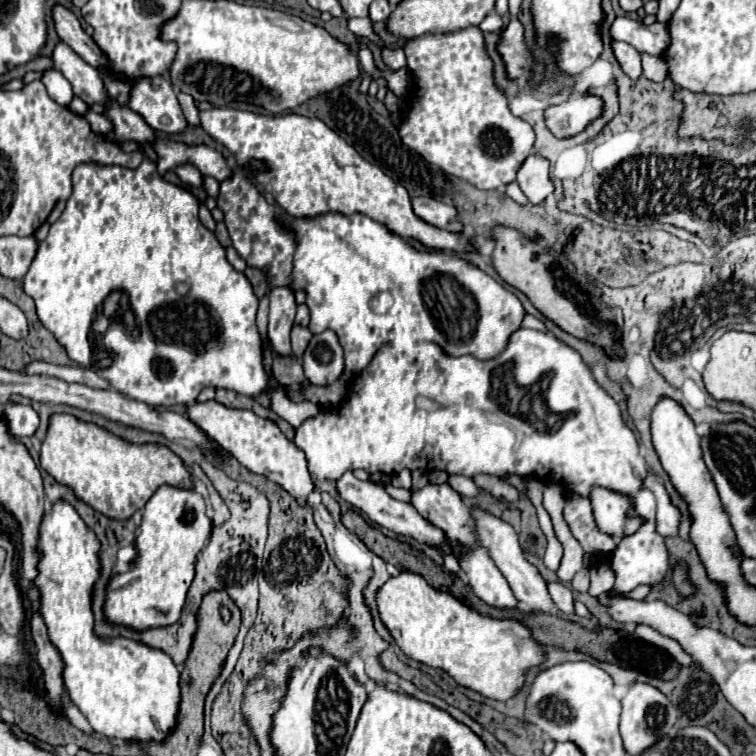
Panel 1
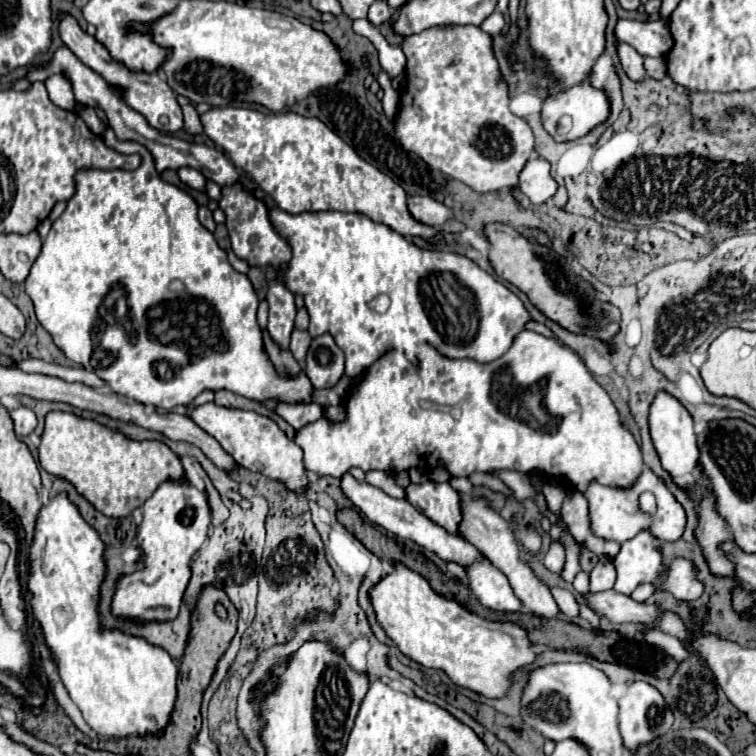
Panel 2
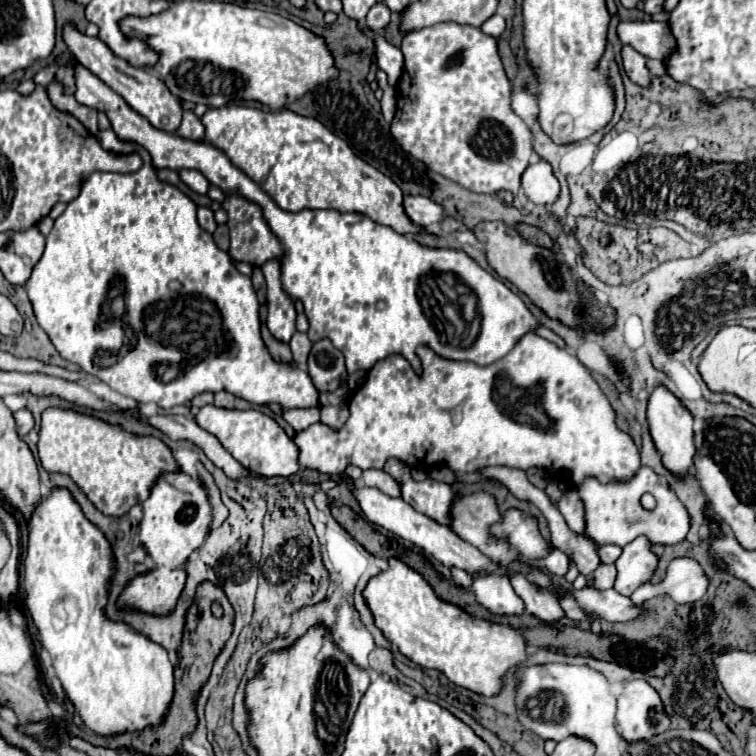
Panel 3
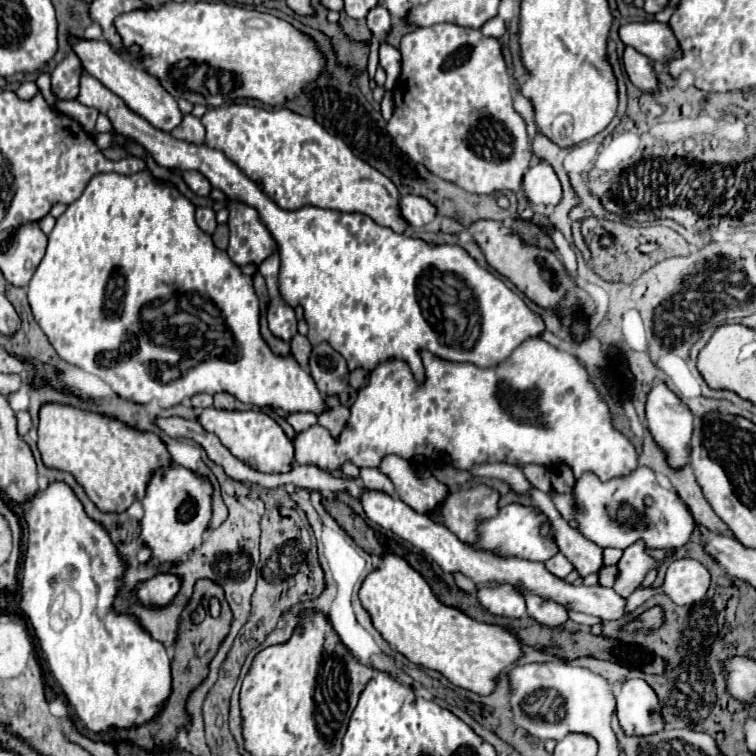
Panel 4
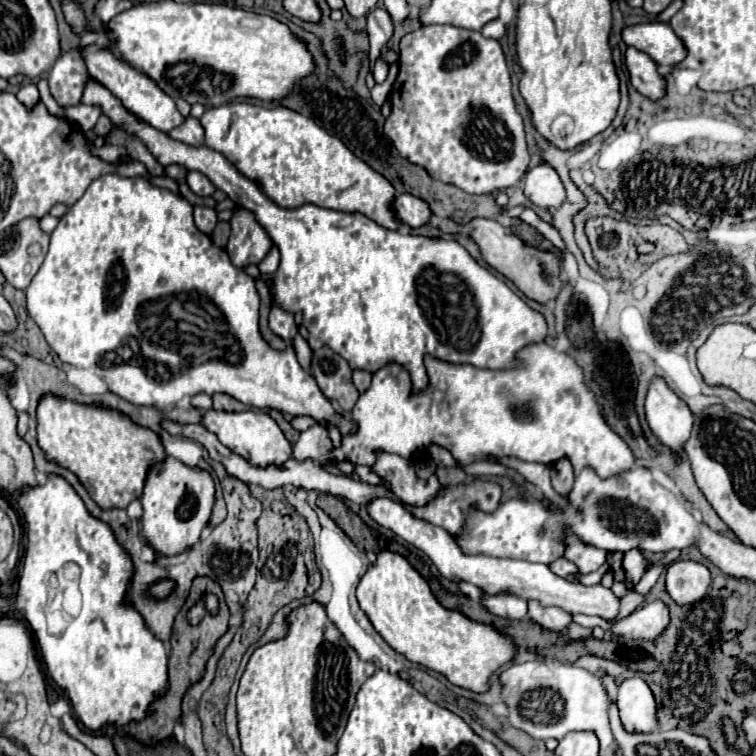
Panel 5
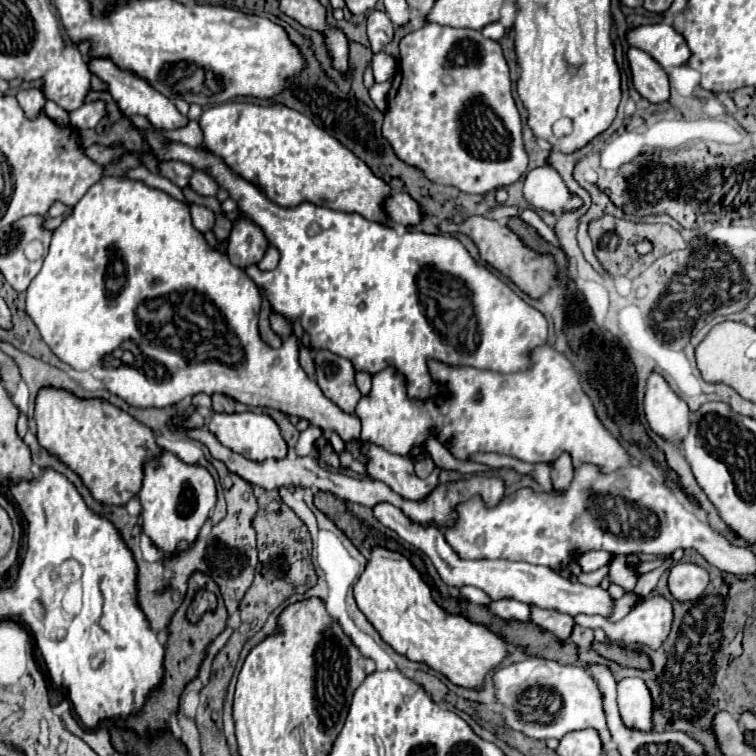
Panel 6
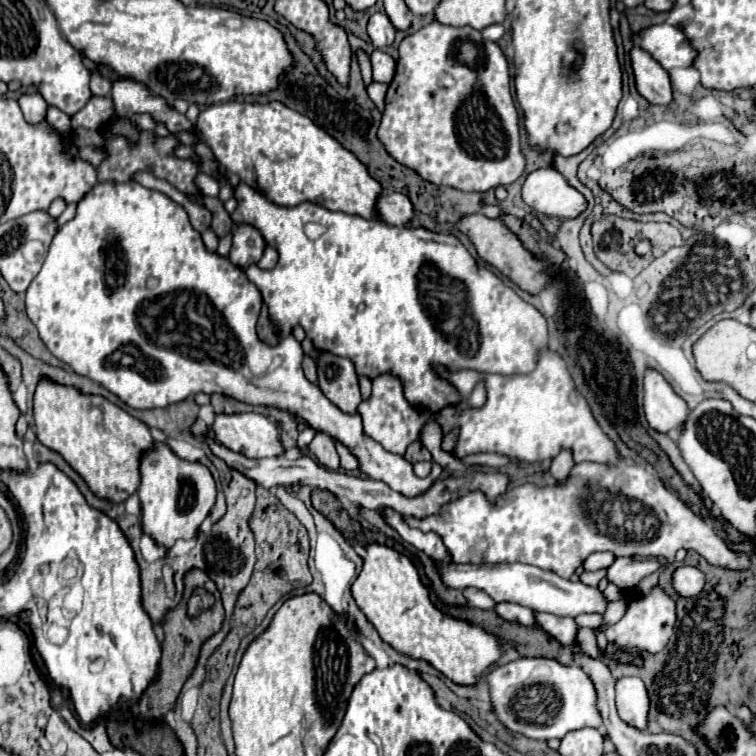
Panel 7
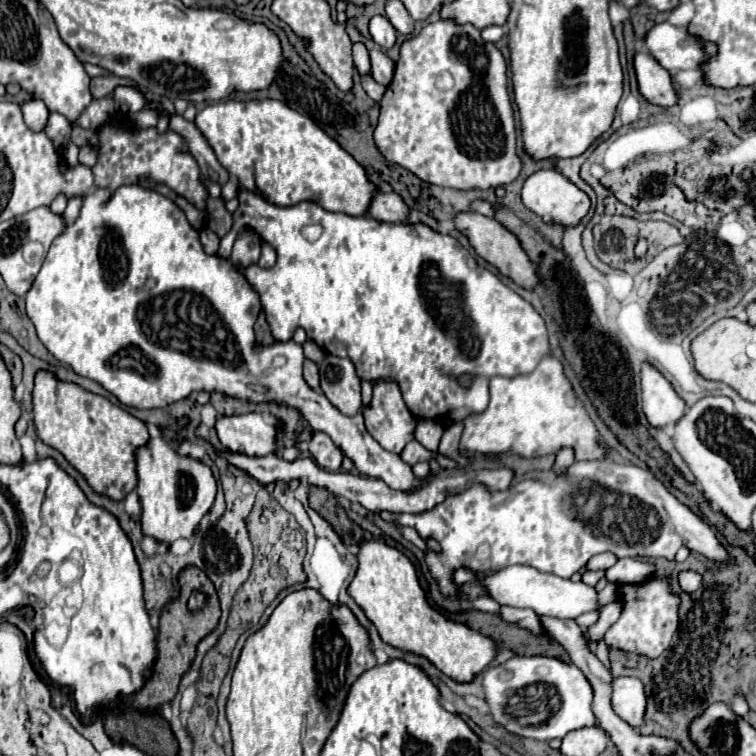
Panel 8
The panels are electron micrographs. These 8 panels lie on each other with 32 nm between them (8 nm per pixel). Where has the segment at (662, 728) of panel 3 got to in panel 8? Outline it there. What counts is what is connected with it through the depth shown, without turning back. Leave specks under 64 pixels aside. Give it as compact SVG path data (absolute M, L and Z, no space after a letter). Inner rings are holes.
M614 678L612 680L612 708L630 726L640 726L646 708L644 686L638 678Z

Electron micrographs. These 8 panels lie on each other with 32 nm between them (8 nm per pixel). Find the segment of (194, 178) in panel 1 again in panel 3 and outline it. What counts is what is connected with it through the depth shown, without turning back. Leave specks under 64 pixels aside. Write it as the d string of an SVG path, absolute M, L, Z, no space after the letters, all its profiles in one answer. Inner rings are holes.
M182 170L180 172L182 180L198 194L208 194L208 188L210 188L210 182L206 180L206 176L202 172L192 172L192 170Z

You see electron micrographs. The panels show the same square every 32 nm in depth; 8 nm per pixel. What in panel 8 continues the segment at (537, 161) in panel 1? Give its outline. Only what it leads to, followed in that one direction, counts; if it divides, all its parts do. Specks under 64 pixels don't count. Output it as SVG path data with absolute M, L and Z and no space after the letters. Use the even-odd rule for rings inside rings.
M538 170L536 174L532 174L522 188L522 202L524 206L534 212L536 216L542 218L544 224L550 226L562 226L562 228L570 228L570 226L578 226L580 220L588 214L590 210L590 198L586 192L582 192L576 184L572 184L564 174L560 174L558 170Z

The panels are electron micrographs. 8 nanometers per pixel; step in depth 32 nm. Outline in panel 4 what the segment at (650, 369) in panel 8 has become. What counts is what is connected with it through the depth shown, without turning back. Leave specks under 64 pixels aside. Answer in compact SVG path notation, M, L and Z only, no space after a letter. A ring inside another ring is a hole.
M656 382L652 390L648 392L646 420L648 420L648 428L654 440L666 450L670 466L680 468L688 464L688 440L692 436L692 412L664 382Z

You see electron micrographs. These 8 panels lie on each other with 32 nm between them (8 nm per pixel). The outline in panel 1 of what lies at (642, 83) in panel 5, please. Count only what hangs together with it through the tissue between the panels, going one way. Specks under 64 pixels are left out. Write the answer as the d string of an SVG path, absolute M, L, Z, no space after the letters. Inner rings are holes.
M614 42L612 50L622 66L622 70L630 76L630 78L640 78L642 76L642 64L640 64L640 54L636 52L636 48L632 48L630 44L624 42Z

